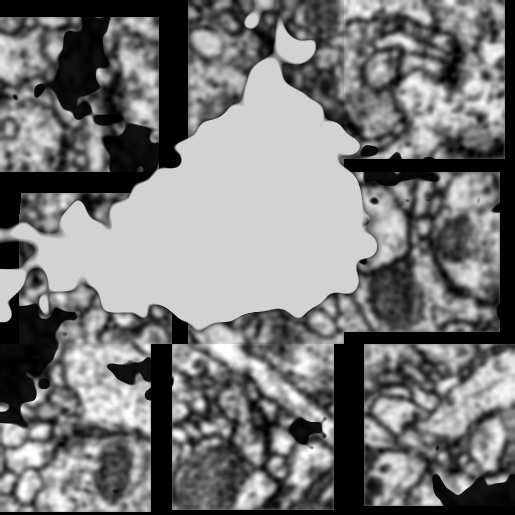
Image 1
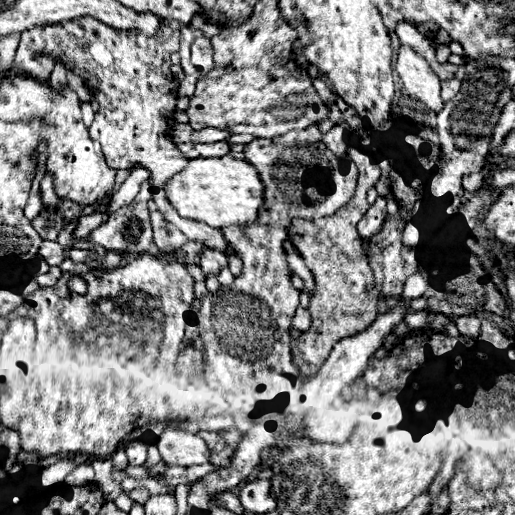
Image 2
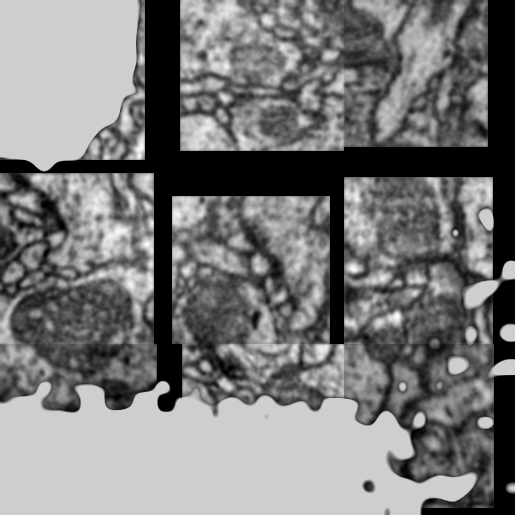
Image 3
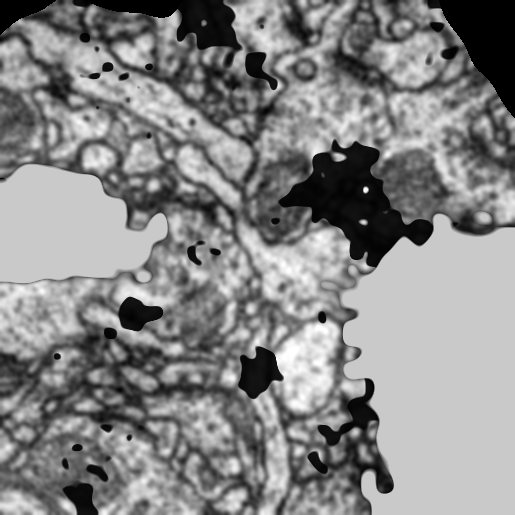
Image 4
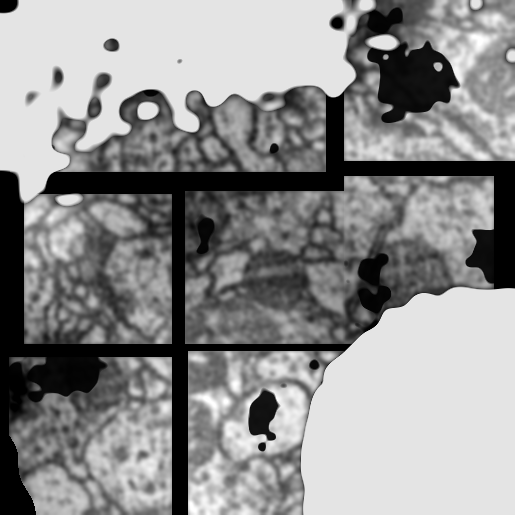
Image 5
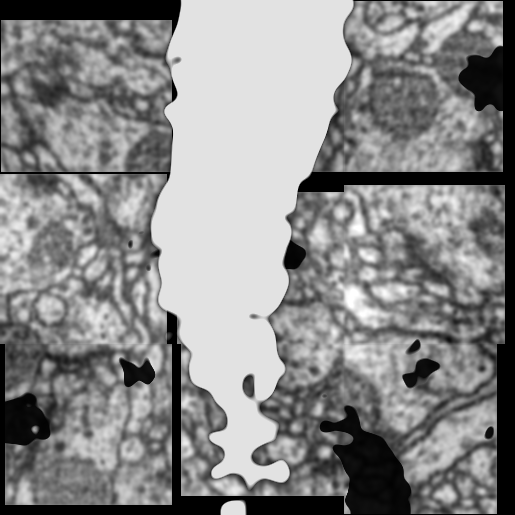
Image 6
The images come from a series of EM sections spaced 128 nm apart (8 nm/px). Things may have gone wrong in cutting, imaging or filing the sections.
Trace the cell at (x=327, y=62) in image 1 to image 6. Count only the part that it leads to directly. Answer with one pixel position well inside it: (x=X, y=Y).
(x=95, y=270)

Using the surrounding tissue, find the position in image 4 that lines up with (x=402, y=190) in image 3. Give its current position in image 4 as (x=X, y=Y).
(x=99, y=486)

